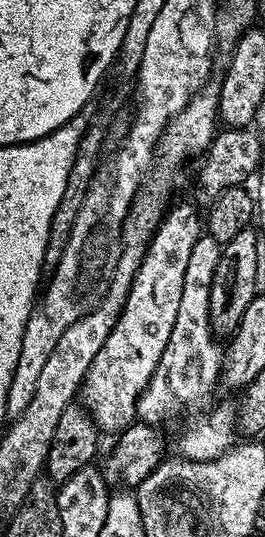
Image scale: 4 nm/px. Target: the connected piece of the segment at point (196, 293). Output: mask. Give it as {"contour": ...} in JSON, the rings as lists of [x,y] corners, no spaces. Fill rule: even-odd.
{"contour":[[[202,235],[198,243],[194,243],[194,251],[190,251],[190,263],[186,263],[186,279],[182,283],[182,303],[178,303],[178,319],[174,319],[170,343],[166,343],[166,351],[162,351],[162,359],[158,359],[158,367],[136,405],[139,420],[145,425],[159,426],[163,417],[172,417],[183,409],[202,408],[211,399],[212,392],[216,389],[216,381],[218,385],[221,380],[225,350],[216,342],[217,334],[210,323],[210,283],[218,267],[221,248],[222,245],[214,238]]]}

